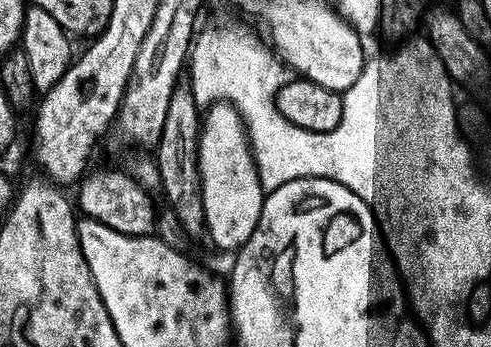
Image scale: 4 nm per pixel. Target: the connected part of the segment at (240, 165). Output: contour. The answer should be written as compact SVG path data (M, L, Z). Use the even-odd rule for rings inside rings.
M214 103L204 110L205 122L201 125L201 138L195 145L195 160L197 174L201 177L201 202L205 216L205 231L208 240L213 240L221 249L236 251L251 237L257 223L261 208L265 202L266 190L261 187L261 180L257 174L257 165L253 162L252 150L249 148L248 137L240 117L226 103Z

